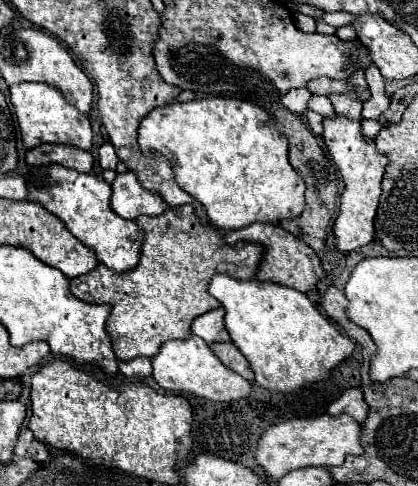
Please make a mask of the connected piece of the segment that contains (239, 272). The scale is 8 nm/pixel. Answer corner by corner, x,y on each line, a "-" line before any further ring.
191,204
177,206
177,208
167,208
165,214
159,218
149,218
149,216
139,216
137,218
139,228
145,232
145,240
141,246
141,260
137,268
131,272
117,274
103,264
99,264
95,270
89,274
77,276
71,280
71,292
83,302
91,304
109,304
113,308
113,318
107,322
107,334
111,336
113,352
117,360
129,362
137,356
155,356
161,348
163,342
167,340
185,340
191,336
191,324
197,316
215,310
219,302
209,296
207,288
213,278
213,274
229,274
231,278
237,280
251,280
255,278
255,272
259,268
259,262
263,258
265,248
255,242
237,242
235,246
225,242
225,232
215,228
213,224
203,226
199,216
195,214

